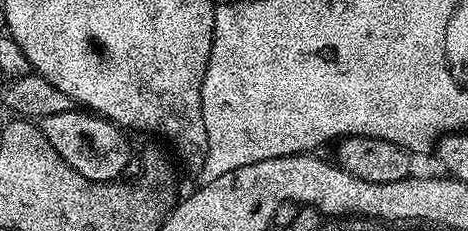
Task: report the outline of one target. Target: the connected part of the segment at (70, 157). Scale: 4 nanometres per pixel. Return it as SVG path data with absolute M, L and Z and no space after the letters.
M85 109L60 111L51 117L40 120L41 131L51 141L51 145L83 177L96 183L108 183L116 180L117 175L129 163L129 143L125 140L126 132L108 119L102 119L96 113Z

